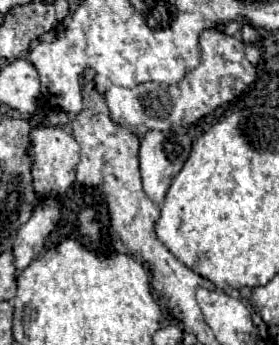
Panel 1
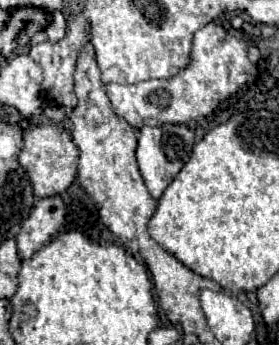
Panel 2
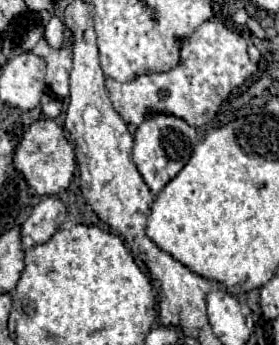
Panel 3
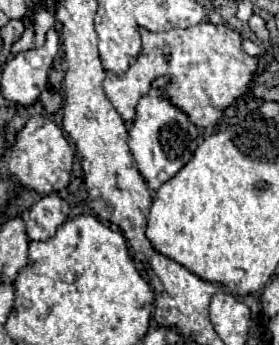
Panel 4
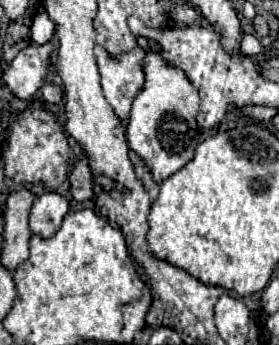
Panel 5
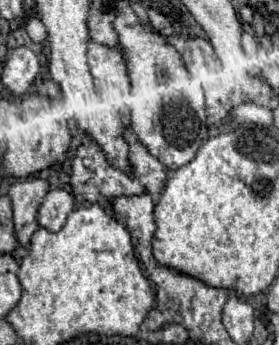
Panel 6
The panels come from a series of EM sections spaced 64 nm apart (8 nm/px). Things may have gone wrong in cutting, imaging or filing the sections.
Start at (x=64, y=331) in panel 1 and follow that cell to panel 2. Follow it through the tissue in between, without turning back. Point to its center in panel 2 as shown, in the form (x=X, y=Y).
(x=79, y=302)

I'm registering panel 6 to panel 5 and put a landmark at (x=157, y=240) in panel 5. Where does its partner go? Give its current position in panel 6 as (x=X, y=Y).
(x=162, y=238)

